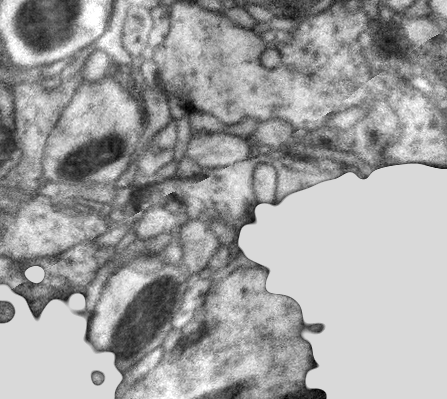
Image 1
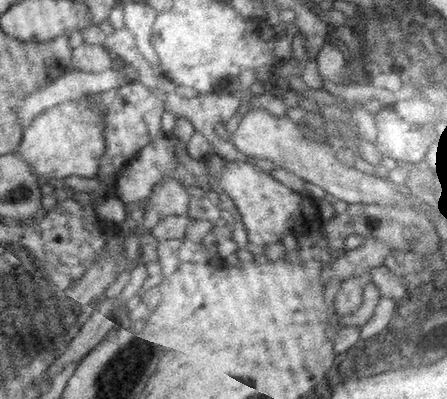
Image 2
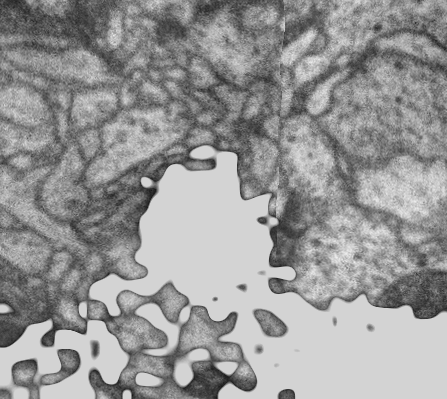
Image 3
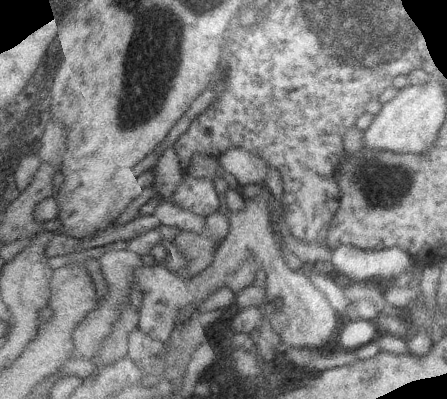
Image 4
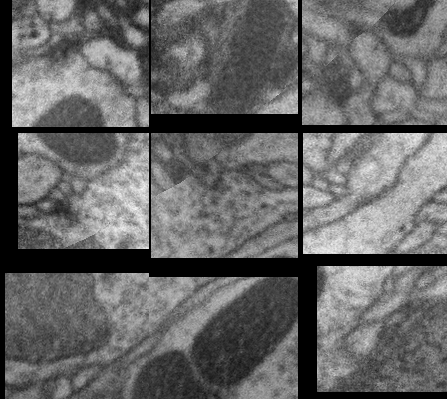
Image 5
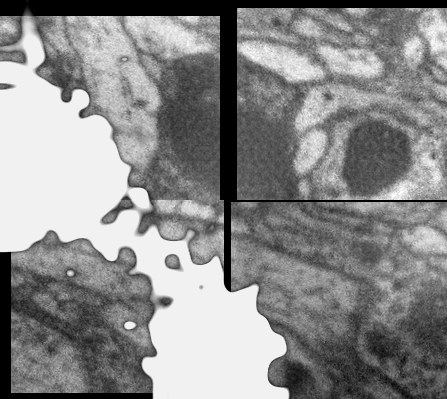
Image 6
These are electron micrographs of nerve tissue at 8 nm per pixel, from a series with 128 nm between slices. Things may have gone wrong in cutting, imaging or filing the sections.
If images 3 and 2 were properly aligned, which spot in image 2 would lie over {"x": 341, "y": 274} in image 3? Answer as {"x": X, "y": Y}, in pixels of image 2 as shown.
{"x": 84, "y": 243}

